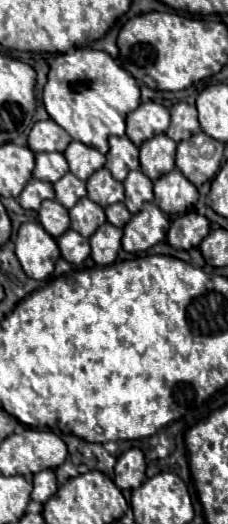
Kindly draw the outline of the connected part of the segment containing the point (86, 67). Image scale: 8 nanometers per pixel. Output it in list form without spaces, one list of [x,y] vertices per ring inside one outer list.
[[[75,48],[53,60],[43,90],[43,104],[51,120],[55,120],[73,140],[107,154],[109,136],[125,136],[125,118],[139,108],[139,96],[137,80],[117,66],[107,52]]]

